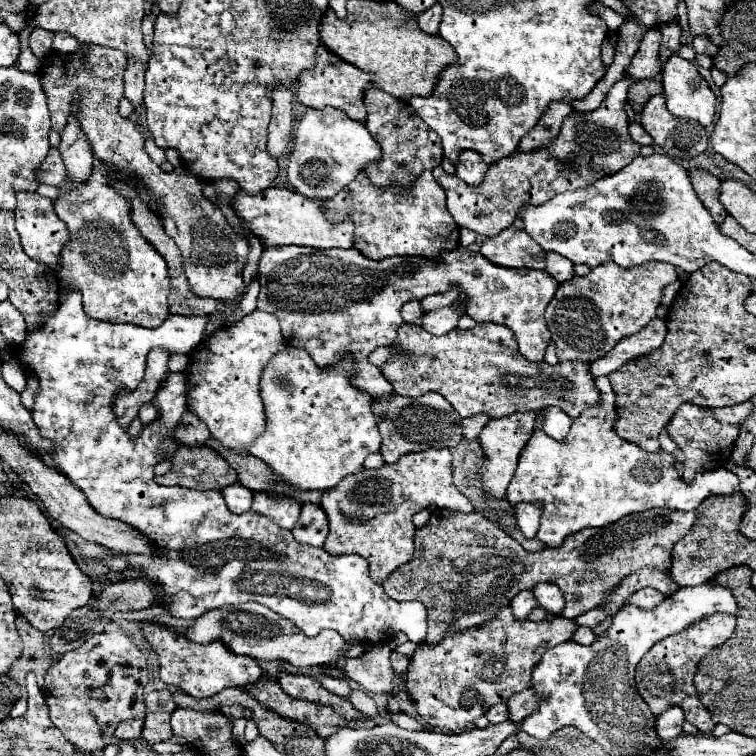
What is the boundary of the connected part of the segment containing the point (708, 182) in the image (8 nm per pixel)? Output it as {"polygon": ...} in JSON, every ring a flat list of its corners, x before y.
{"polygon":[[692,168,692,170,688,170,688,176,690,176,692,188,694,188,698,200,704,204,706,210,710,210,714,222,720,224,720,220,726,218,726,210,718,200,720,180,704,168]]}

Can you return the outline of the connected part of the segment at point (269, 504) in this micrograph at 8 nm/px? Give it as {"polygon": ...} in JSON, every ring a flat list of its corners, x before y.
{"polygon":[[256,492,250,510,256,512,256,514,266,516,274,524,278,524,280,528,292,530,294,524,298,522,300,502,294,500,294,498,288,498,288,500,272,500,270,496,264,496,262,492]]}

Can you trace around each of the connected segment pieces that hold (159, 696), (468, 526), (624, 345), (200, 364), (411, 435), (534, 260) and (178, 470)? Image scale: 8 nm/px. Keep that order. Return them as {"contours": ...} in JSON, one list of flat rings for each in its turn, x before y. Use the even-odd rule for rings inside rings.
{"contours":[[[156,690,146,694,144,698,146,704,146,722,142,730,142,738,146,744,154,746,156,742,164,742,164,738,172,738,172,728,170,728,170,716,178,708,176,702,172,700,172,692,168,690]],[[668,508,646,510,640,514,624,516,622,520,604,528,586,528,582,532,576,532,560,548,544,548,530,554,514,538,506,536,500,528,496,528,490,520,476,512,462,514,456,510,434,510,426,526,416,530,414,558,408,564,400,566,390,576,390,580,384,582,384,590,394,600,412,598,426,606,428,644,436,644,436,640,442,640,448,628,472,628,476,624,484,624,484,620,492,620,492,616,496,616,496,612,504,604,510,604,510,600,518,592,528,590,538,582,552,582,560,586,566,602,561,616,572,620,596,608,598,602,604,600,604,596,608,596,608,592,612,592,612,588,616,588,616,584,620,584,620,580,636,568,650,566,670,572,670,552,680,536,684,536,684,532,692,528,694,520,696,512,680,512]],[[656,316,638,334,622,340,608,356,592,362,590,364,590,374,594,378,598,378,602,374,616,372,616,368,620,368,620,364,626,364,632,358,638,358,642,354,648,354,648,352,660,348,660,344,664,342,664,336,666,336,666,320]],[[254,310,252,314,244,316,240,322,224,326,210,340,204,340,200,344,200,354,204,360,190,360,190,368,184,372,188,378,188,408,200,414,200,420,206,422,206,426,210,428,210,434,216,440,220,440,224,446,248,450,248,444,252,444,252,440,256,440,256,436,264,432,266,416,264,416,264,404,258,388,260,372,264,370,264,364,282,348,284,348,284,338,280,334,276,316]],[[428,392,418,398,398,394,374,396,372,410,376,414,378,430,382,434,380,452,384,456,384,462,388,464,396,464,396,460,400,460,400,456,408,452,422,452,428,448,454,448,462,440,462,418,452,408,452,404,436,392]],[[510,226,482,244,482,256,502,268,544,268,542,248,520,228]],[[180,444,172,456,172,468,155,481,164,486,184,486,196,490,222,490,236,482,236,470,208,446]]]}

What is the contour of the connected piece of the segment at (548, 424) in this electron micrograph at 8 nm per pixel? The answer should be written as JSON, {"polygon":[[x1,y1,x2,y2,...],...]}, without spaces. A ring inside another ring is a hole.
{"polygon":[[548,408,548,412,544,414,544,432,548,432,550,438,564,442,564,438,568,436,568,428,572,424,572,418,568,414,564,414,560,408]]}

